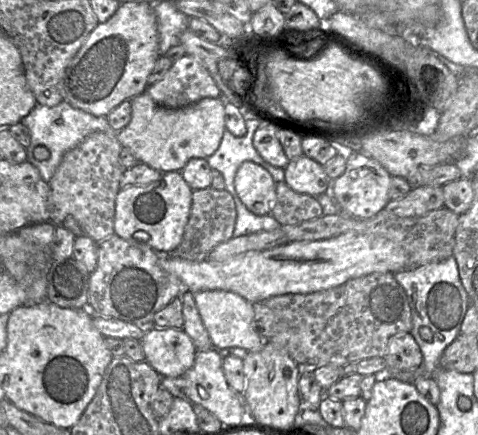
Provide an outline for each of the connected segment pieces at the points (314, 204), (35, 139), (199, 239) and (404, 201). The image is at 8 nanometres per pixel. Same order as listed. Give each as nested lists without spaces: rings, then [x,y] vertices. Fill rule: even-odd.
[[[285,181],[276,183],[271,215],[283,225],[296,225],[321,217],[323,209],[317,198],[294,191]]]
[[[62,101],[54,107],[36,104],[36,106],[20,121],[30,133],[30,144],[26,148],[27,161],[36,167],[45,182],[49,182],[59,166],[64,154],[76,147],[89,134],[97,131],[110,131],[111,128],[105,116],[94,116],[77,109]],[[37,146],[46,147],[50,156],[46,160],[37,160],[33,150]]]
[[[210,187],[193,190],[192,206],[180,245],[174,255],[190,261],[200,262],[207,259],[209,253],[220,243],[233,238],[237,219],[233,196],[225,189]]]
[[[418,186],[413,187],[403,198],[390,200],[385,210],[399,217],[415,217],[443,206],[442,186]]]

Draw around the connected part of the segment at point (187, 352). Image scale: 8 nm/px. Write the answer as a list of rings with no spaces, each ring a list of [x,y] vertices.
[[[145,328],[142,346],[147,363],[161,377],[182,376],[194,364],[197,348],[183,329]]]

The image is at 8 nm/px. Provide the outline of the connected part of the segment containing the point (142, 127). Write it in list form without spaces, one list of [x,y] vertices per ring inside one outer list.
[[[147,93],[131,100],[131,120],[117,132],[123,148],[132,151],[139,163],[161,172],[179,171],[192,158],[207,159],[219,147],[225,129],[225,101],[218,98],[202,98],[182,108],[158,105]]]

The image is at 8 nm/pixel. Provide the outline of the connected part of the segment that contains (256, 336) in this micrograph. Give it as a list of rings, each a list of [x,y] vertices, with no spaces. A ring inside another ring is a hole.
[[[218,289],[195,292],[194,299],[215,349],[226,350],[240,347],[249,352],[257,352],[263,348],[265,340],[258,332],[255,324],[253,303],[237,293]]]

